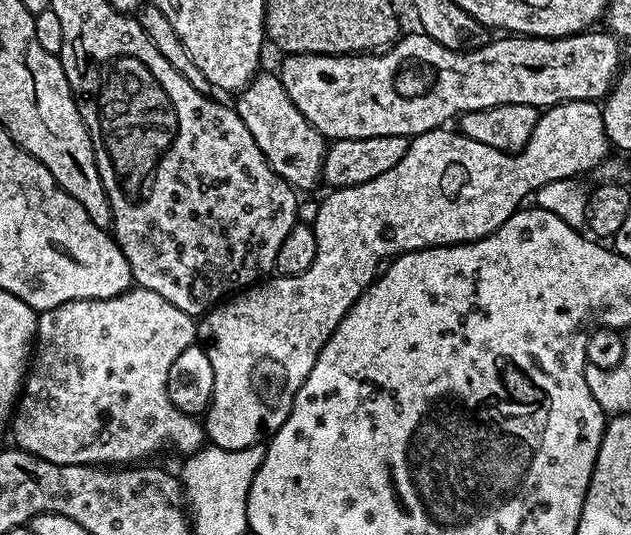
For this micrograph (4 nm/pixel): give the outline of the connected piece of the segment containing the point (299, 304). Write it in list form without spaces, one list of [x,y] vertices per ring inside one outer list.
[[[567,101],[566,103],[547,106],[541,112],[538,123],[534,125],[534,131],[530,135],[526,147],[522,147],[519,153],[503,153],[494,147],[486,147],[486,143],[478,143],[478,139],[470,139],[467,135],[452,127],[431,129],[411,138],[402,159],[399,159],[398,163],[386,171],[385,174],[378,175],[372,181],[362,182],[361,185],[355,185],[354,187],[332,189],[329,192],[329,197],[319,202],[317,219],[311,224],[314,235],[318,239],[318,255],[314,255],[314,263],[310,263],[310,267],[306,267],[306,271],[302,271],[293,277],[269,276],[267,279],[250,285],[247,289],[227,298],[223,303],[209,309],[199,318],[198,341],[199,344],[204,346],[206,355],[210,355],[210,367],[214,367],[214,395],[212,396],[212,402],[208,404],[208,412],[203,414],[202,417],[207,440],[215,448],[225,449],[226,451],[249,449],[251,445],[267,442],[272,434],[278,431],[278,427],[282,427],[282,423],[286,423],[286,419],[290,415],[290,407],[294,403],[294,395],[298,395],[302,383],[306,383],[306,375],[310,375],[310,367],[314,367],[326,339],[330,339],[330,335],[334,335],[338,323],[342,323],[342,319],[348,313],[348,308],[376,280],[378,276],[376,264],[379,261],[385,260],[384,262],[387,262],[389,259],[399,257],[401,253],[413,253],[419,249],[433,249],[439,245],[465,245],[468,241],[482,239],[486,235],[498,231],[498,227],[502,227],[502,223],[506,223],[506,219],[510,219],[510,215],[514,215],[516,210],[527,202],[524,200],[527,197],[529,200],[537,189],[546,187],[546,183],[570,181],[579,178],[581,176],[579,173],[588,173],[591,169],[592,172],[599,170],[602,162],[609,156],[608,151],[610,152],[610,144],[607,131],[604,129],[601,110],[601,106],[595,101]]]

